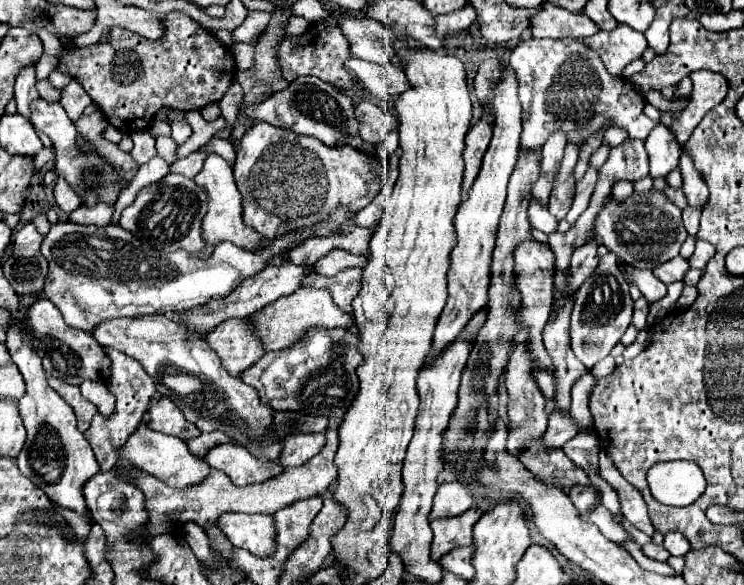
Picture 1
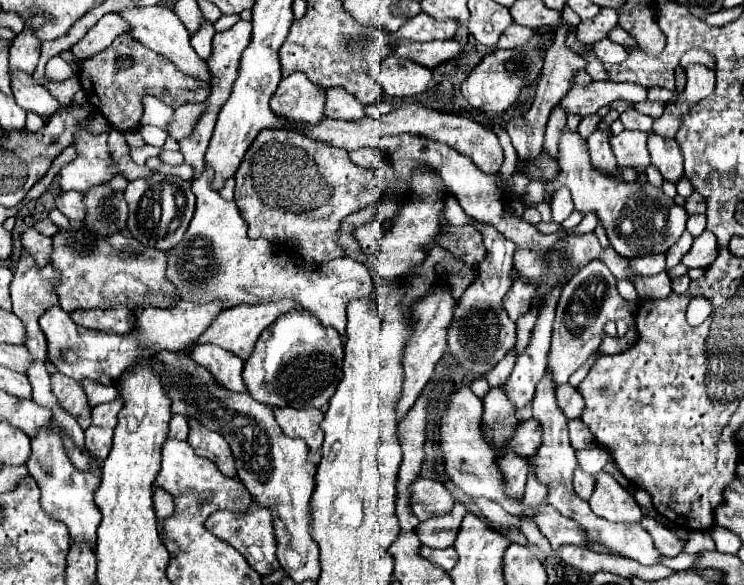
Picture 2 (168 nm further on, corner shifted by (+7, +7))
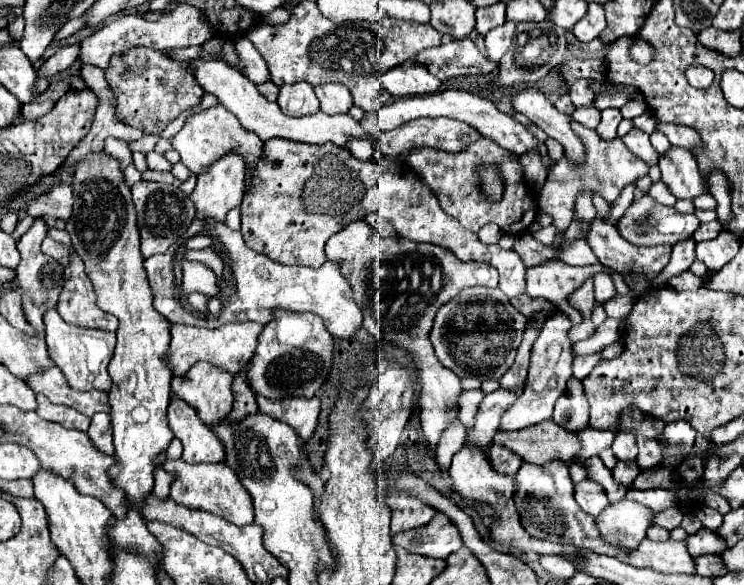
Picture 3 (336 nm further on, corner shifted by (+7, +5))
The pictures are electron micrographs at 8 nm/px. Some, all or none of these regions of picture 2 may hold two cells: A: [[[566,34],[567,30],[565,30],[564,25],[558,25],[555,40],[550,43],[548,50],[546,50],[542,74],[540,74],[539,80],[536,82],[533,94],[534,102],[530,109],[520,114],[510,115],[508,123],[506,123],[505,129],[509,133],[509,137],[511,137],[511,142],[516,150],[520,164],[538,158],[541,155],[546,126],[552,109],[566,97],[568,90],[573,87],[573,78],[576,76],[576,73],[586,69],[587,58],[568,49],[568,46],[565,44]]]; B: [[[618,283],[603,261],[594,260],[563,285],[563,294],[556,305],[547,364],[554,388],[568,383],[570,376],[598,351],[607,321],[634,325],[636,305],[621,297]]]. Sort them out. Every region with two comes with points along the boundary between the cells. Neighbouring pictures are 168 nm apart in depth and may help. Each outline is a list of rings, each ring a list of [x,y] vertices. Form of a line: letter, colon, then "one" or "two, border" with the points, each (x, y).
A: one
B: one

